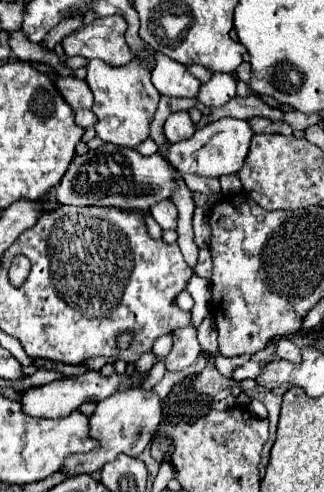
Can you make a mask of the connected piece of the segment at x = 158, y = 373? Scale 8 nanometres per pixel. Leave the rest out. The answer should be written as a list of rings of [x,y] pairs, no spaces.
[[[165,359],[157,362],[153,368],[148,372],[148,379],[142,383],[143,389],[152,389],[162,379],[166,373]]]

